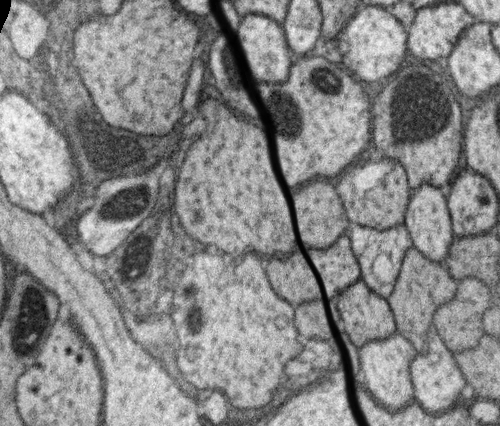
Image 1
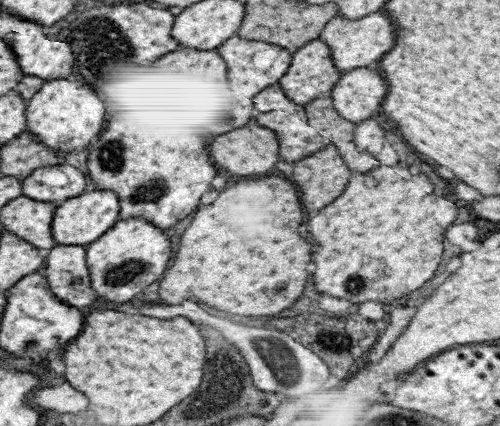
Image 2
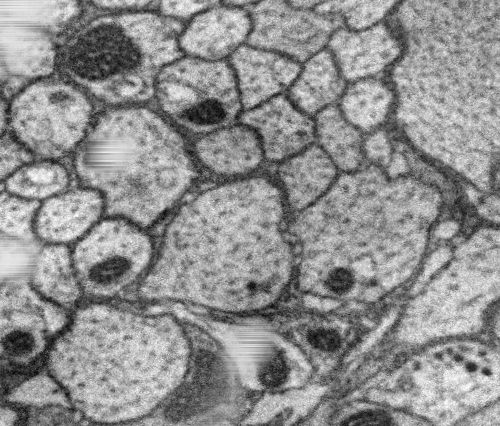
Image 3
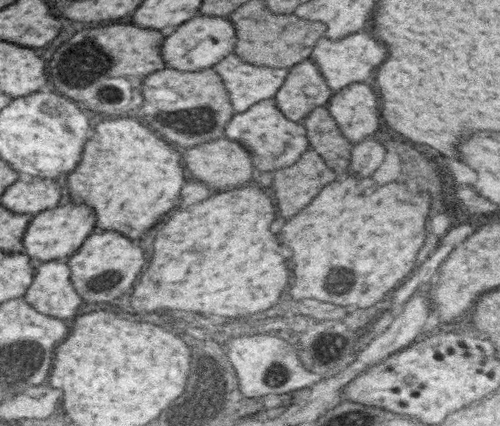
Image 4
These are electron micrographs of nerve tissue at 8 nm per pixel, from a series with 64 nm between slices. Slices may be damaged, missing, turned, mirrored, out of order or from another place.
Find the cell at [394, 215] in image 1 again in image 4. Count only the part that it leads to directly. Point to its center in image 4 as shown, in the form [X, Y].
[191, 108]

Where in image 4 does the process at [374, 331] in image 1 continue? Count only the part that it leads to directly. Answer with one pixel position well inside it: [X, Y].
[303, 89]

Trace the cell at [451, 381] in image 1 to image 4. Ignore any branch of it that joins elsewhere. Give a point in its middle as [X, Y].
[343, 11]

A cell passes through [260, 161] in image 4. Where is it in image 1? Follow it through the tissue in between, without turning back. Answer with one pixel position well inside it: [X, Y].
[326, 271]

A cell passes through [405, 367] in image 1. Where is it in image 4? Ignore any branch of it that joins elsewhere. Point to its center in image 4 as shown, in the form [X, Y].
[354, 58]

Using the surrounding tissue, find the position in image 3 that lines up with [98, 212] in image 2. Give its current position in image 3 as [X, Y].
[86, 207]

